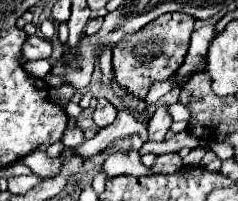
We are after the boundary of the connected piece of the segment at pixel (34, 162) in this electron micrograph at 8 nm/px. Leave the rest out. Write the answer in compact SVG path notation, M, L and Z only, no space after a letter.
M35 150L35 152L27 154L23 158L23 164L27 164L33 174L37 174L37 176L41 176L45 180L47 178L55 178L61 172L61 166L63 166L61 156L49 158L47 152L41 152L41 150Z

